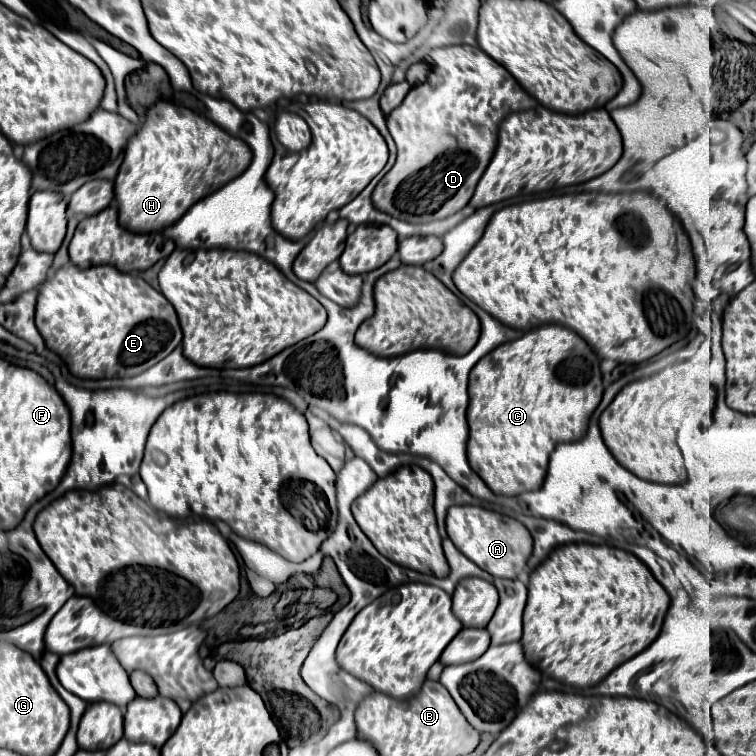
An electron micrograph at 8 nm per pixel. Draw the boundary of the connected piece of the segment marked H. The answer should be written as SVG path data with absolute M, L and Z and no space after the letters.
M157 102L147 110L145 124L133 134L127 144L123 164L115 178L115 200L119 202L119 224L129 232L155 232L175 224L197 200L209 192L217 192L223 184L241 174L251 162L251 148L213 124L193 110L185 108L185 114L171 102Z

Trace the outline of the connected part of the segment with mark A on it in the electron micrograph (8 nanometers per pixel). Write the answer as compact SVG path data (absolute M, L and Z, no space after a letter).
M481 506L449 508L447 534L469 560L473 560L479 568L487 570L491 576L499 578L517 578L527 568L527 560L533 552L533 538L519 520Z

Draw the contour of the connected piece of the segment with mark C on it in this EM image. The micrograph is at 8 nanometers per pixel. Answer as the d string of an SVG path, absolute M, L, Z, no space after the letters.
M545 324L517 340L505 342L483 356L469 374L469 440L467 440L467 460L473 472L495 492L503 496L517 496L527 490L537 490L555 450L555 444L577 442L583 438L589 426L589 418L593 410L599 406L603 396L599 356L577 336L577 332L557 326Z

